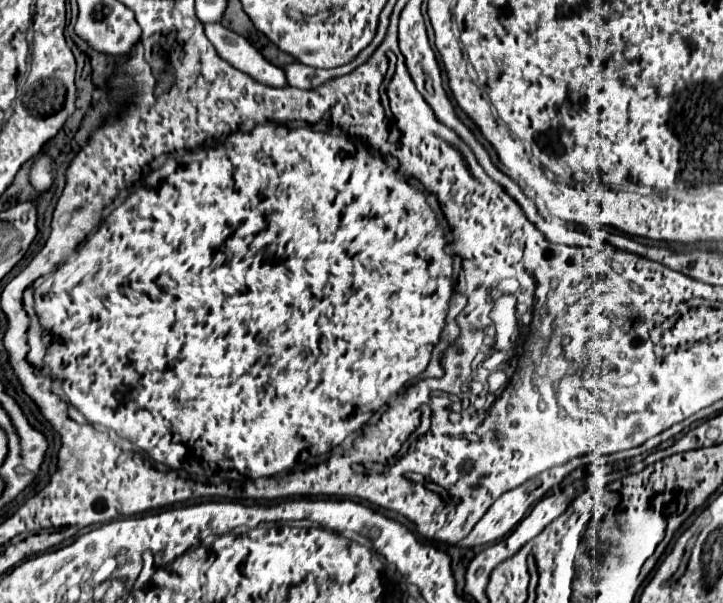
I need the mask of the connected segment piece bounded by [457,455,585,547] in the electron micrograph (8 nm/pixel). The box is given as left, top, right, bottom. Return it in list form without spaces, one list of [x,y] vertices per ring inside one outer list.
[[[583,455],[583,457],[577,457],[577,459],[573,459],[573,461],[567,461],[567,463],[559,465],[559,467],[547,469],[545,473],[539,473],[537,477],[529,479],[525,485],[519,485],[517,489],[511,489],[509,493],[503,493],[503,495],[489,507],[489,513],[485,513],[485,517],[473,527],[473,531],[471,531],[461,543],[457,543],[457,545],[459,545],[459,547],[475,547],[475,545],[485,545],[485,543],[493,543],[493,541],[497,541],[497,539],[503,539],[505,535],[509,535],[509,533],[517,527],[519,521],[523,521],[523,517],[527,515],[527,511],[529,511],[551,487],[559,485],[573,469],[577,469],[577,467],[581,467],[581,465],[585,465],[585,455]]]

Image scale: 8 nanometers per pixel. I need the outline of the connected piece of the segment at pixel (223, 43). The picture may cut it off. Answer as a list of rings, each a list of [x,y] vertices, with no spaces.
[[[221,23],[205,25],[205,35],[215,45],[221,59],[225,59],[235,69],[251,75],[255,81],[269,87],[287,87],[285,71],[269,63],[245,37],[235,31],[225,29]]]

